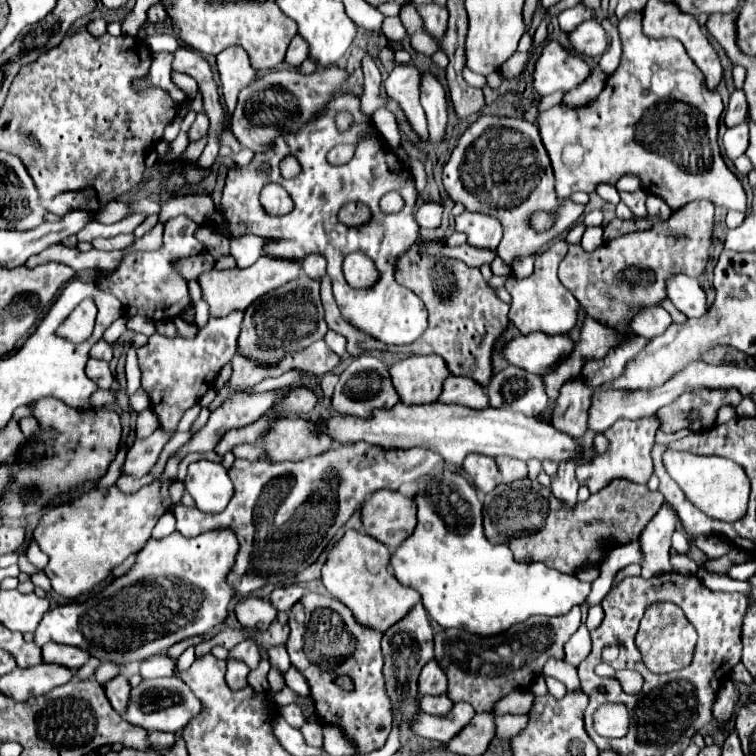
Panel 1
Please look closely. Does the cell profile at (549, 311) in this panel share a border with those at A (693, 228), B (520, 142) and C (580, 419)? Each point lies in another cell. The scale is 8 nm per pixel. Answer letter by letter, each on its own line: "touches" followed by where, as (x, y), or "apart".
A: touches (562, 283)
B: touches (548, 245)
C: apart

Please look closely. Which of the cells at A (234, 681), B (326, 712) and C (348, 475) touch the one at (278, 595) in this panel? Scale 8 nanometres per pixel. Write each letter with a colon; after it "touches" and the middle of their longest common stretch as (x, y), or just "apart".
A: apart
B: touches (295, 602)
C: touches (284, 584)

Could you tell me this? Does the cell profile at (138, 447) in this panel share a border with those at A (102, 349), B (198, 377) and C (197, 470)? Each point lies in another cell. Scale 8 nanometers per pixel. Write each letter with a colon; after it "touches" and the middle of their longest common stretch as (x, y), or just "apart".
A: apart
B: touches (165, 431)
C: apart

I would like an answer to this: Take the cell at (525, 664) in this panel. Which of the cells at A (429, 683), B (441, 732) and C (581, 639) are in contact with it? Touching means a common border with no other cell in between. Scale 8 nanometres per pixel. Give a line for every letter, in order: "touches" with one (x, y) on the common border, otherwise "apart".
A: touches (444, 674)
B: touches (467, 703)
C: touches (569, 640)

